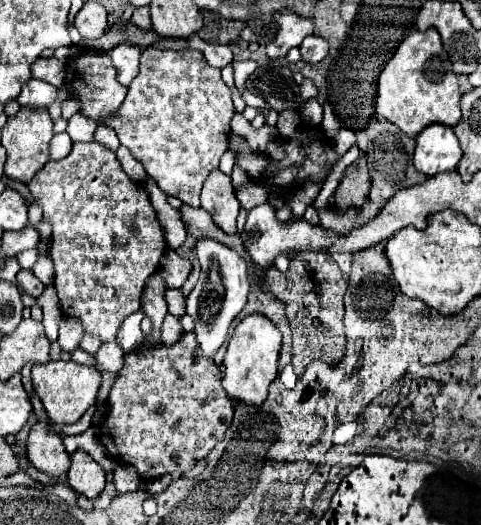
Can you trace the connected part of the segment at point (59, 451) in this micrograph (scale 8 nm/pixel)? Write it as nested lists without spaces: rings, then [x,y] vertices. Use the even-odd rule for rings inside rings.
[[[36,419],[36,423],[30,427],[30,433],[28,433],[26,455],[38,471],[44,471],[48,475],[54,475],[66,481],[70,455],[62,445],[62,433],[56,431],[54,425],[48,425],[42,419]]]

